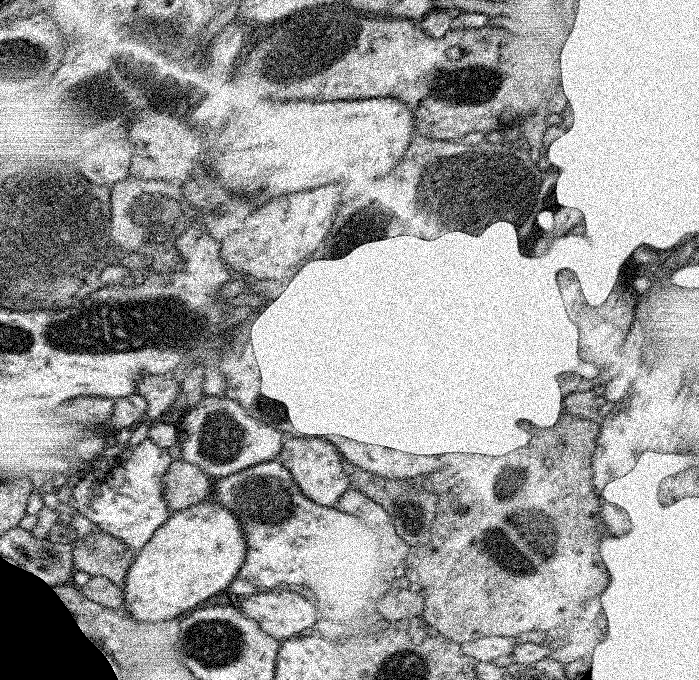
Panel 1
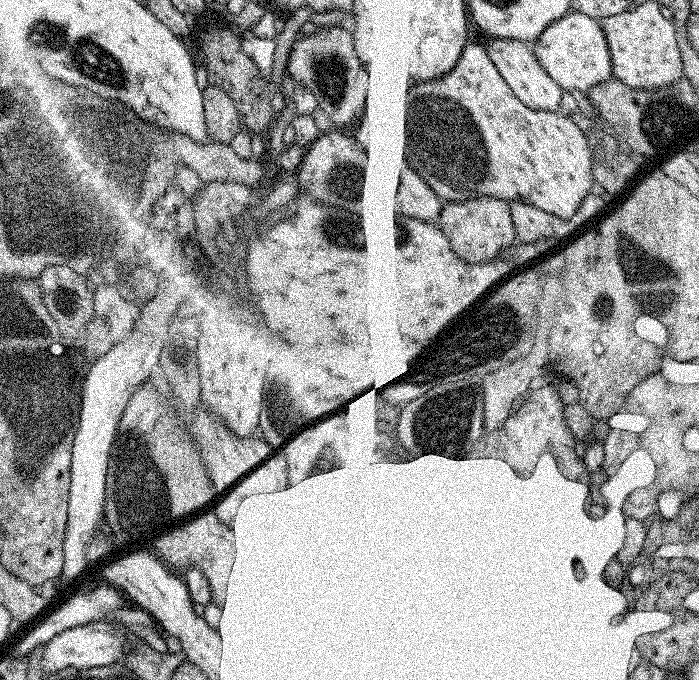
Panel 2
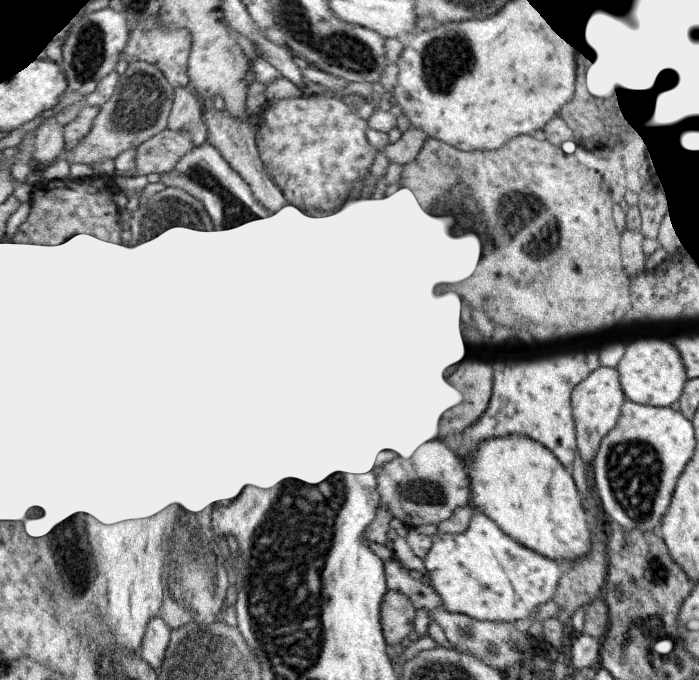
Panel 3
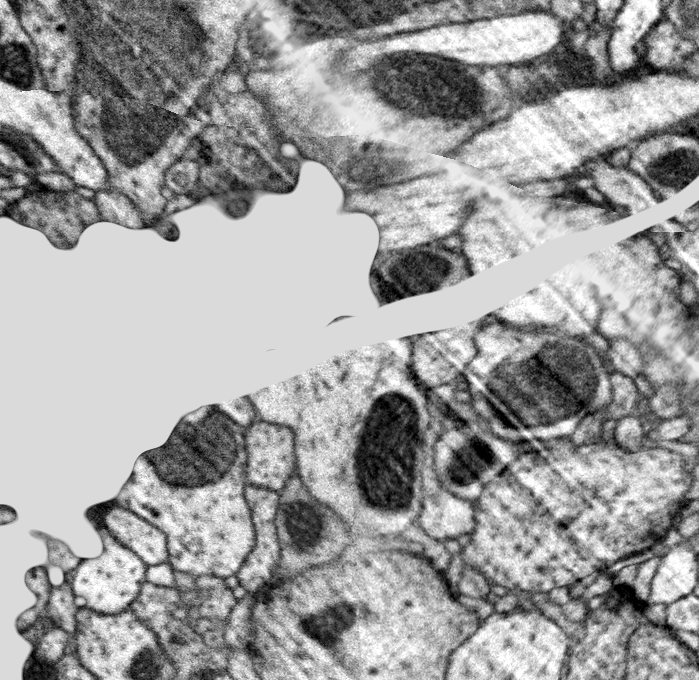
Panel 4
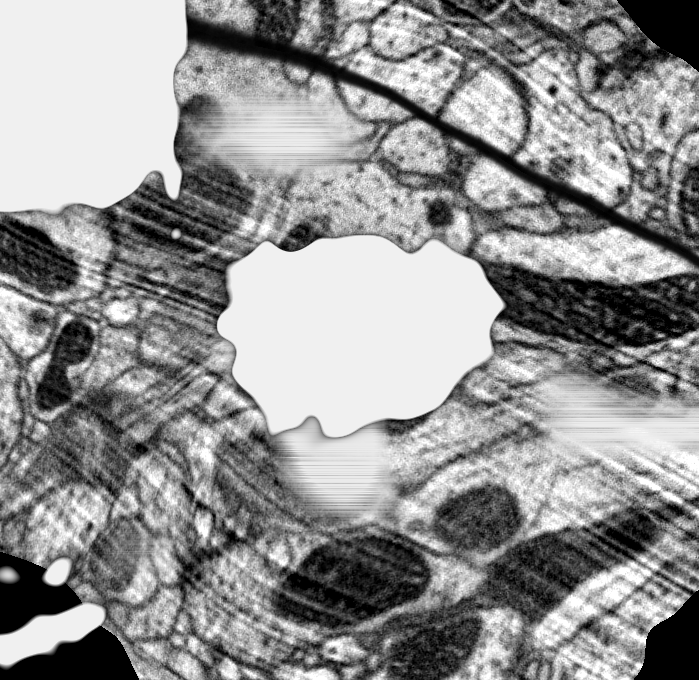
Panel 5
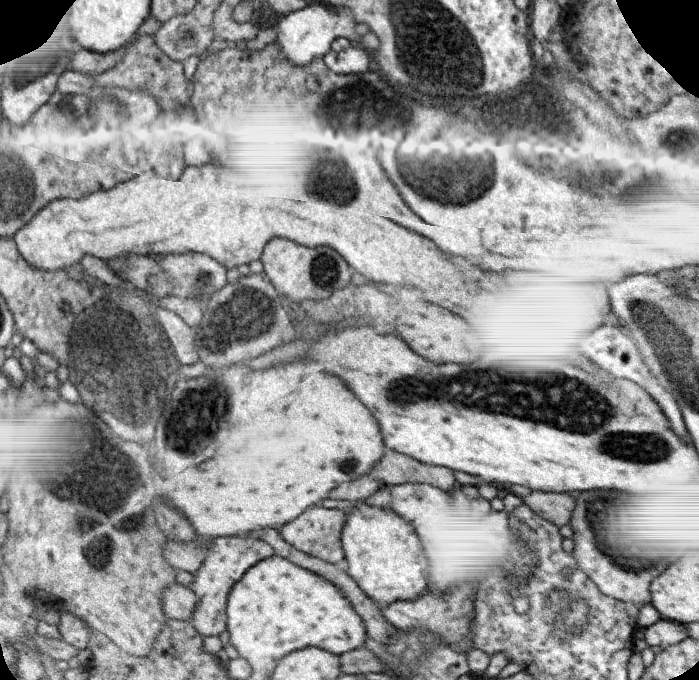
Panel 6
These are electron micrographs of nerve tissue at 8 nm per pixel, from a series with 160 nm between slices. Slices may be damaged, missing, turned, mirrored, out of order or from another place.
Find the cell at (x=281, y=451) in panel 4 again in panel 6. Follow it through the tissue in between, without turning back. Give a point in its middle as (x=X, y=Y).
(x=317, y=530)

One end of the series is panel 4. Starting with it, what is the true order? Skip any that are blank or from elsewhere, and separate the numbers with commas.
4, 2, 1, 3, 5, 6

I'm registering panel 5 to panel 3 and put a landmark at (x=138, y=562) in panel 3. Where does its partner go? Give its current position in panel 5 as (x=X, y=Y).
(x=617, y=457)

